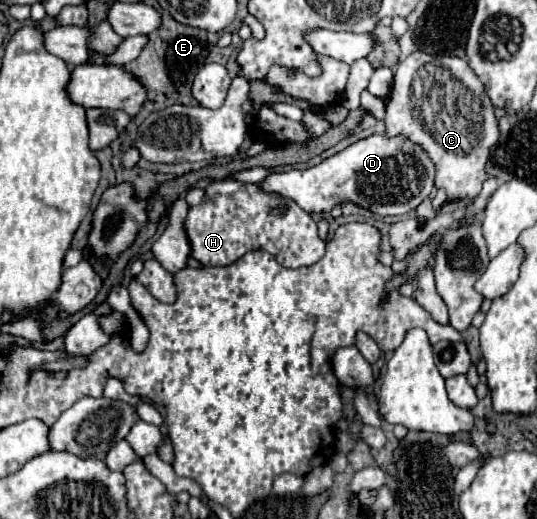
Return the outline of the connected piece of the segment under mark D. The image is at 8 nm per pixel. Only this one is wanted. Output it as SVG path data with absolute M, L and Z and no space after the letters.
M373 133L311 169L273 173L259 187L267 193L291 197L307 213L329 213L333 207L351 201L379 217L389 217L417 209L417 205L421 205L433 191L433 179L435 165L425 149L403 135L387 137Z

